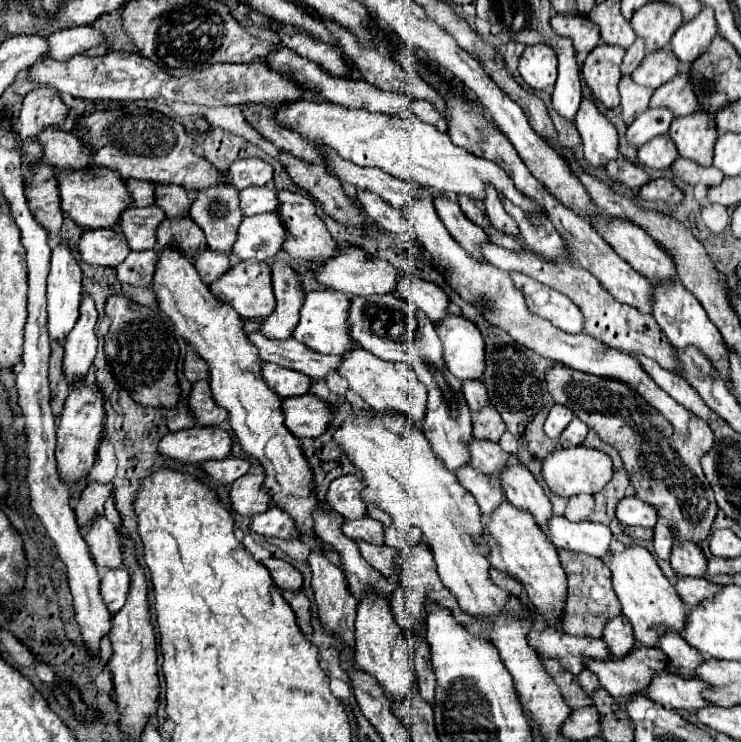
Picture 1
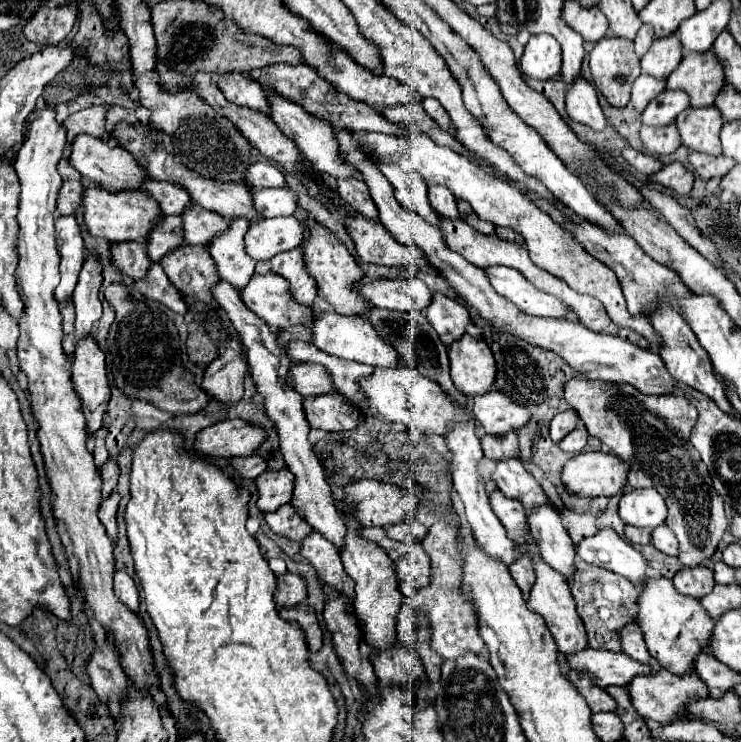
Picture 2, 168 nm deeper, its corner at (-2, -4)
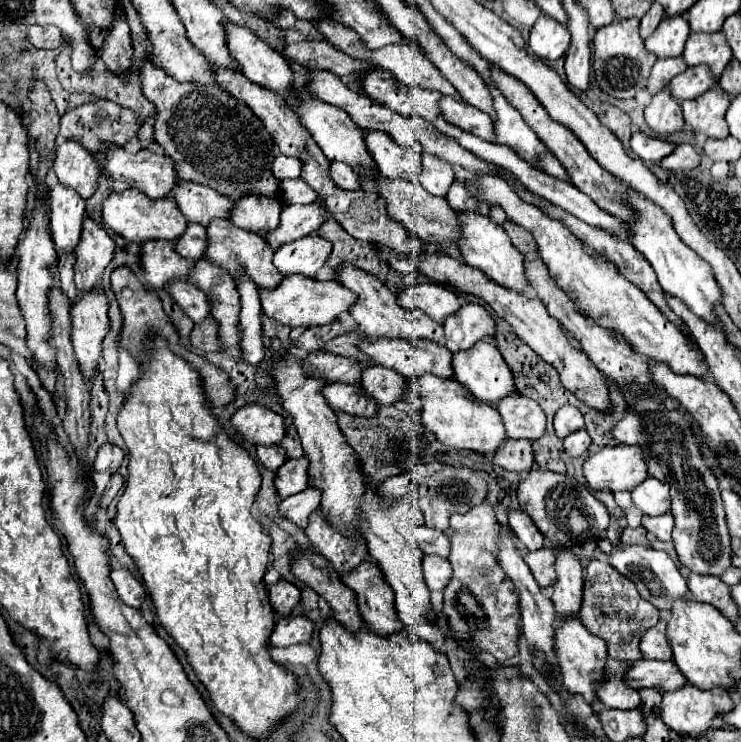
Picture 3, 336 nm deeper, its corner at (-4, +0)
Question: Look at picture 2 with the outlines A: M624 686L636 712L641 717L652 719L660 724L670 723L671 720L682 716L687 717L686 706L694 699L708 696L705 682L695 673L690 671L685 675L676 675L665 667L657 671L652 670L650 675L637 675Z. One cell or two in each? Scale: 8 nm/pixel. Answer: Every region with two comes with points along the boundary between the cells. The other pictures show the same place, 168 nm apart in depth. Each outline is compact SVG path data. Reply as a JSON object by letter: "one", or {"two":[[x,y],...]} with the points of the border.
{"A":"one"}

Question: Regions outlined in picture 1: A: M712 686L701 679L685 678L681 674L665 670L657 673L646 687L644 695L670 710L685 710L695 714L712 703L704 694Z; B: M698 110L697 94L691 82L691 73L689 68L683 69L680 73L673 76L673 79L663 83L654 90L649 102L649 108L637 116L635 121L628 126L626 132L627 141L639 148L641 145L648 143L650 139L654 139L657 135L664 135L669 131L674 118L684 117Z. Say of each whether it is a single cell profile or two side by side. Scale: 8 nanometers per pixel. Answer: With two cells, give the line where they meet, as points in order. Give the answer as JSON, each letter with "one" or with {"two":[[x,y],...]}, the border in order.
{"A":"one","B":{"two":[[649,107],[666,107],[674,117]]}}

